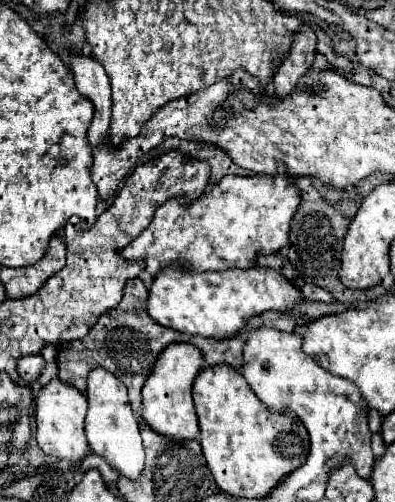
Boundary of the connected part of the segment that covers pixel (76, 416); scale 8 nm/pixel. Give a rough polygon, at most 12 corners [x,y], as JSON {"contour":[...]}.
{"contour":[[62,381],[36,397],[46,455],[82,461],[86,397]]}

